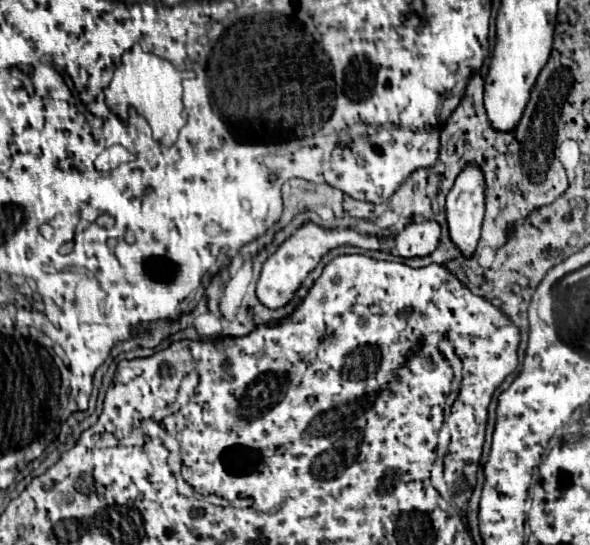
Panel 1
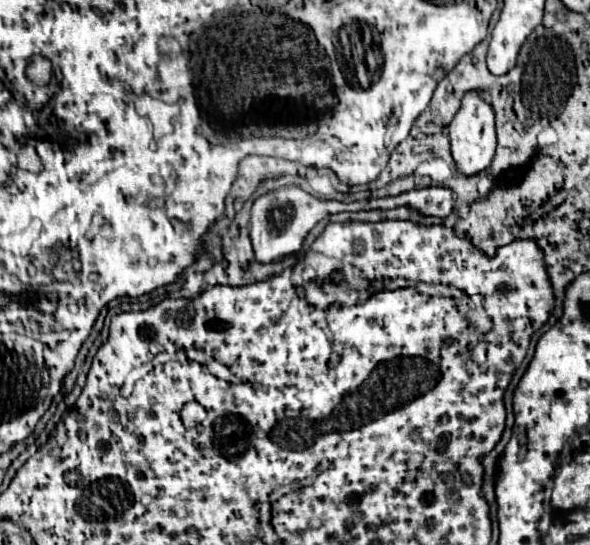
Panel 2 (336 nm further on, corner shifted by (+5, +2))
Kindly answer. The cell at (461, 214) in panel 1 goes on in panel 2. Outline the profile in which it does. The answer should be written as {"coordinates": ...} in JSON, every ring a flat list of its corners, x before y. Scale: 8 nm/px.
{"coordinates":[[467,91,463,95,461,107,449,125,449,137,451,137,451,153,453,153,453,159,461,173,475,175,489,167,489,163,495,155,495,145,497,145,495,113,479,91]]}

